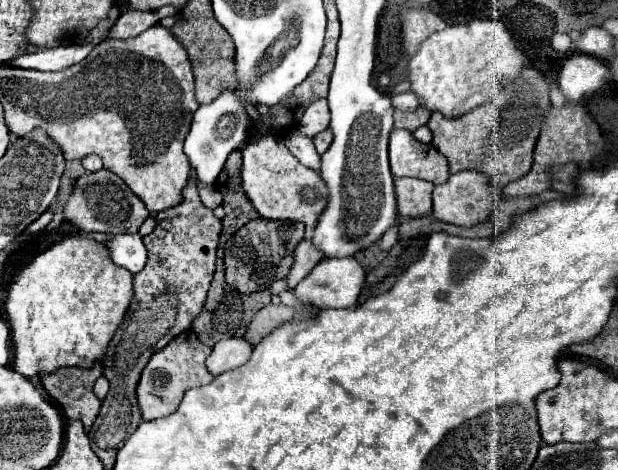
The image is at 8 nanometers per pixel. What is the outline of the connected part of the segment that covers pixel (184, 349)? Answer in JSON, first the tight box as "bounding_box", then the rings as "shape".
{"bounding_box":[136,330,214,420],"shape":[[[192,330],[182,332],[166,348],[156,352],[150,358],[150,362],[146,364],[146,368],[142,370],[142,376],[140,376],[140,382],[136,388],[136,398],[138,398],[142,418],[156,420],[162,416],[170,416],[172,412],[176,412],[186,390],[190,390],[194,386],[210,384],[214,380],[214,374],[210,374],[204,364],[206,358],[210,356],[210,352],[212,350],[206,344],[202,344]]]}

